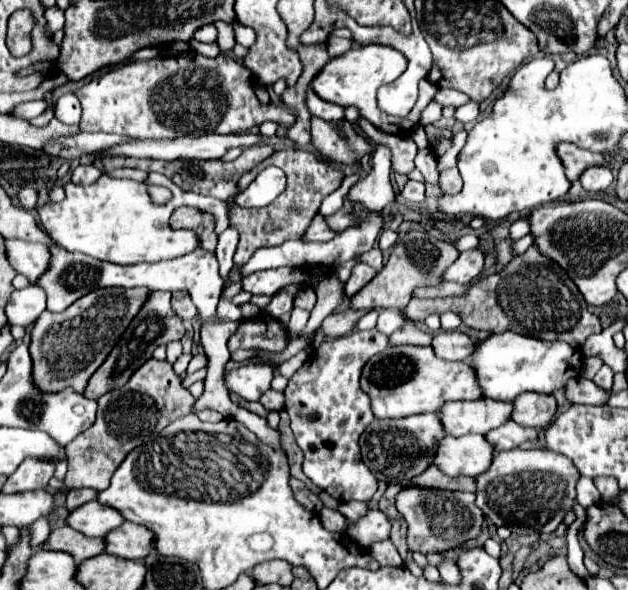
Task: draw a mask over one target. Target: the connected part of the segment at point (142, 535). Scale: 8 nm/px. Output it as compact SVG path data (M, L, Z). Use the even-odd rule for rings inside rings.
M125 521L105 535L105 553L121 559L145 559L153 551L153 535L147 527Z

